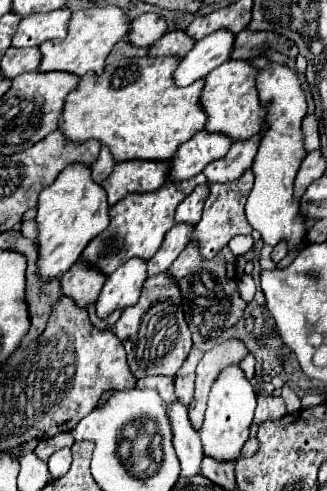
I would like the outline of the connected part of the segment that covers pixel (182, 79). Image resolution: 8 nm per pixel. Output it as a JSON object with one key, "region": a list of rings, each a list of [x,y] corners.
{"region":[[[217,31],[193,45],[193,49],[181,57],[177,71],[173,73],[173,79],[177,85],[187,87],[193,81],[203,79],[207,73],[211,73],[221,63],[229,61],[229,53],[233,49],[235,35],[229,31]]]}

